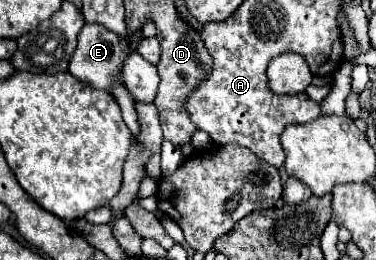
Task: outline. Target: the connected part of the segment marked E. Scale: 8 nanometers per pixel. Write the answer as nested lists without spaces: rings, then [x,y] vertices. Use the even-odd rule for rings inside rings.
[[[85,24],[77,38],[77,48],[69,60],[69,72],[83,84],[89,84],[89,86],[101,88],[101,90],[109,90],[109,86],[113,84],[113,76],[121,74],[121,66],[123,66],[123,60],[127,58],[127,54],[129,54],[129,44],[121,42],[105,26]]]

